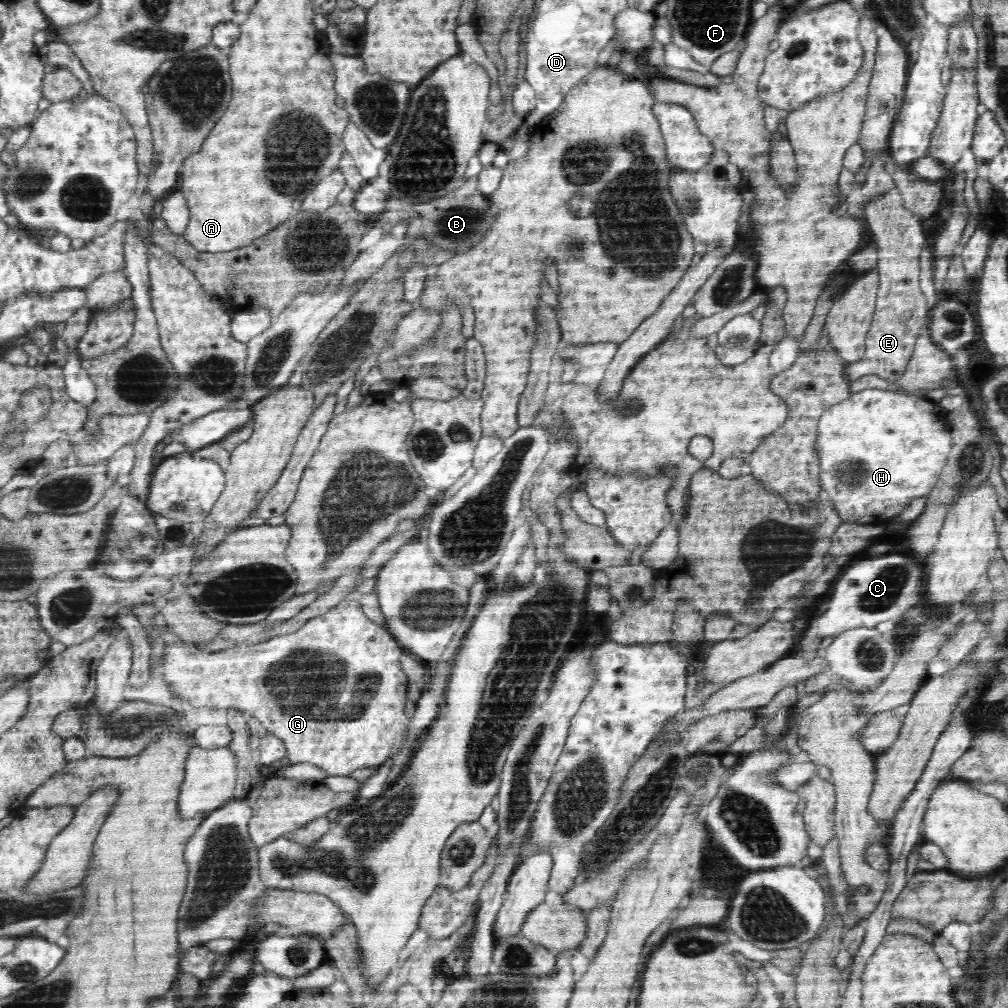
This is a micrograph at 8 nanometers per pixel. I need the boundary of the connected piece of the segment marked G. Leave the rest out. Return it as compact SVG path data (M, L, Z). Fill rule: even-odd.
M344 600L344 604L308 620L296 632L273 636L250 648L206 654L190 648L192 644L182 640L164 644L164 662L149 664L151 678L164 680L172 694L190 706L236 706L244 714L254 716L270 734L283 740L291 764L308 761L322 767L327 776L348 776L358 768L384 764L402 745L409 720L404 715L409 682L398 662L402 648L398 648L399 644L386 628L380 628L364 614L356 600Z

